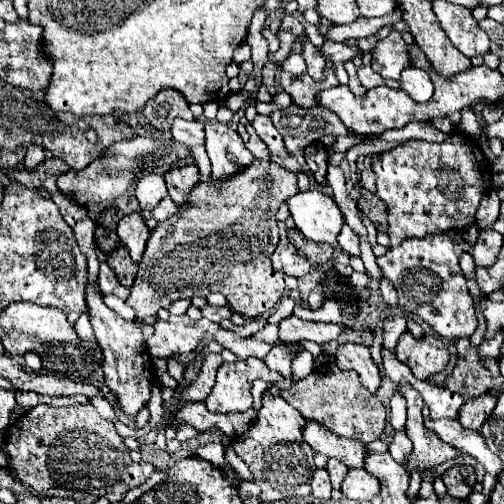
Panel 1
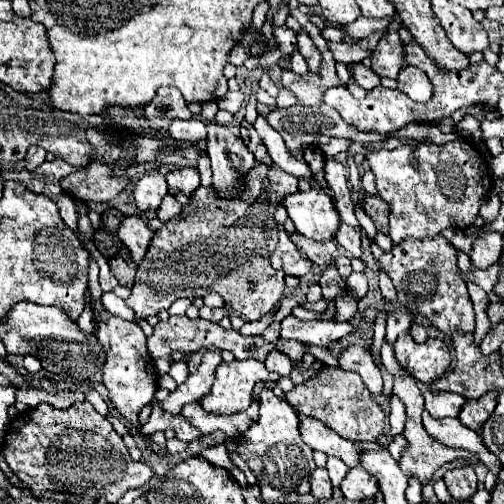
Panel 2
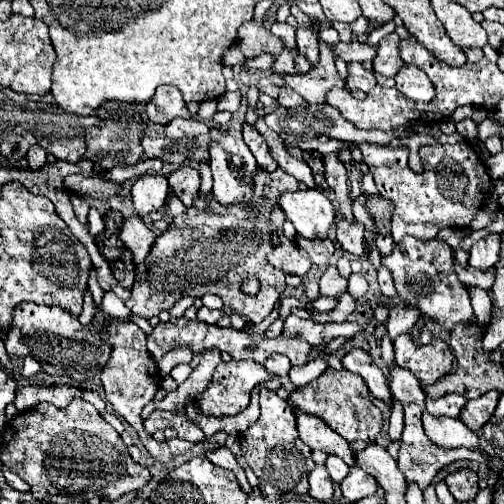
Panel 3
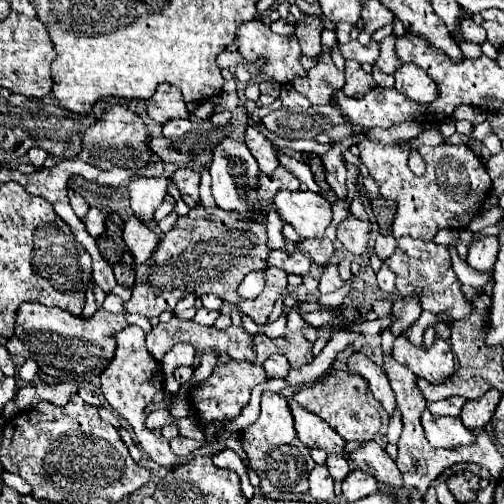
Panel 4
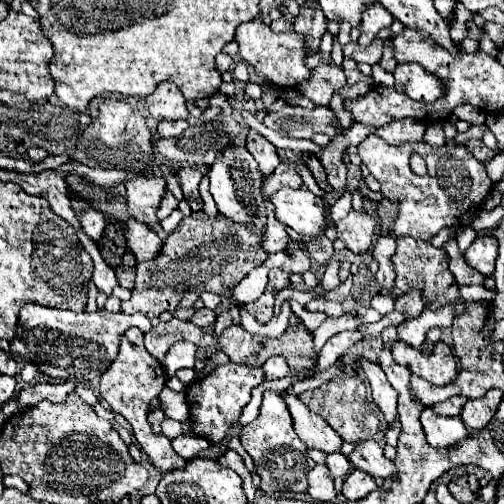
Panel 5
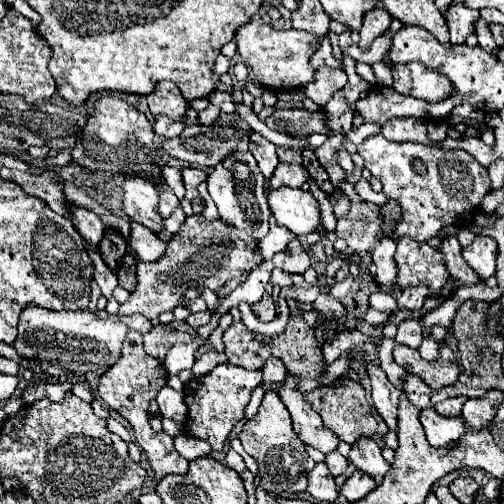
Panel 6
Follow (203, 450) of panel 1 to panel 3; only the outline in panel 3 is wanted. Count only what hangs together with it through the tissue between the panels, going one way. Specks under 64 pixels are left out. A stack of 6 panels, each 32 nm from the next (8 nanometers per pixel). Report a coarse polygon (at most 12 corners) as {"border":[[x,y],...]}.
{"border":[[228,448],[208,452],[212,464],[232,470],[246,494],[252,486]]}

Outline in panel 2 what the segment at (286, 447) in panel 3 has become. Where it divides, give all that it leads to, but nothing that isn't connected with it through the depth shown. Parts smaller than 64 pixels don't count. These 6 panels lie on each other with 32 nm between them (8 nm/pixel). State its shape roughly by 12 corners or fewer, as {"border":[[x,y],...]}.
{"border":[[272,390],[238,438],[262,500],[308,494],[298,414]]}

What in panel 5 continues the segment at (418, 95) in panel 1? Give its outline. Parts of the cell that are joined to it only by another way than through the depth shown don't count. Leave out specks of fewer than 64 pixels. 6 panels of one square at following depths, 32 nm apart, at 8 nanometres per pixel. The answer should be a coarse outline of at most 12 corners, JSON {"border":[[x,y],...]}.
{"border":[[416,62],[394,70],[396,92],[436,102],[444,82]]}

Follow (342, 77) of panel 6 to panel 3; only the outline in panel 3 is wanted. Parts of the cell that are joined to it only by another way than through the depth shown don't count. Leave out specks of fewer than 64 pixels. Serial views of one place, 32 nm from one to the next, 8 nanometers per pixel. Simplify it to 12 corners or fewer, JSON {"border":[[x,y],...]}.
{"border":[[320,40],[320,64],[284,84],[308,104],[324,104],[332,88],[344,86],[332,48]]}

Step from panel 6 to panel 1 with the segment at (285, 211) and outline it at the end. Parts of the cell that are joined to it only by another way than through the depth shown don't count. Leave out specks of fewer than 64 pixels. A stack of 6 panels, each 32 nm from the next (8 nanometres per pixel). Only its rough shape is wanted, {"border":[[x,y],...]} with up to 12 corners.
{"border":[[318,190],[290,196],[286,204],[308,240],[336,244],[344,218]]}

